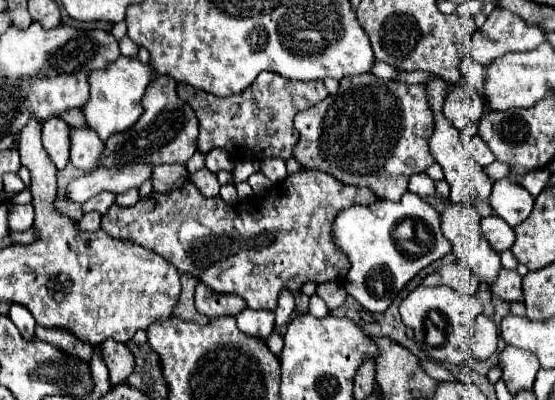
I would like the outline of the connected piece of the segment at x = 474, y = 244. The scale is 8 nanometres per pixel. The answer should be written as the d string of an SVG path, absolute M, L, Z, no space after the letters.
M448 202L446 210L440 212L442 232L450 240L452 252L458 256L458 260L468 264L484 282L490 284L496 278L498 270L500 270L500 254L488 244L488 240L484 240L484 234L480 232L482 216L476 210L466 210L468 206L472 206L472 204L454 204L454 202Z

